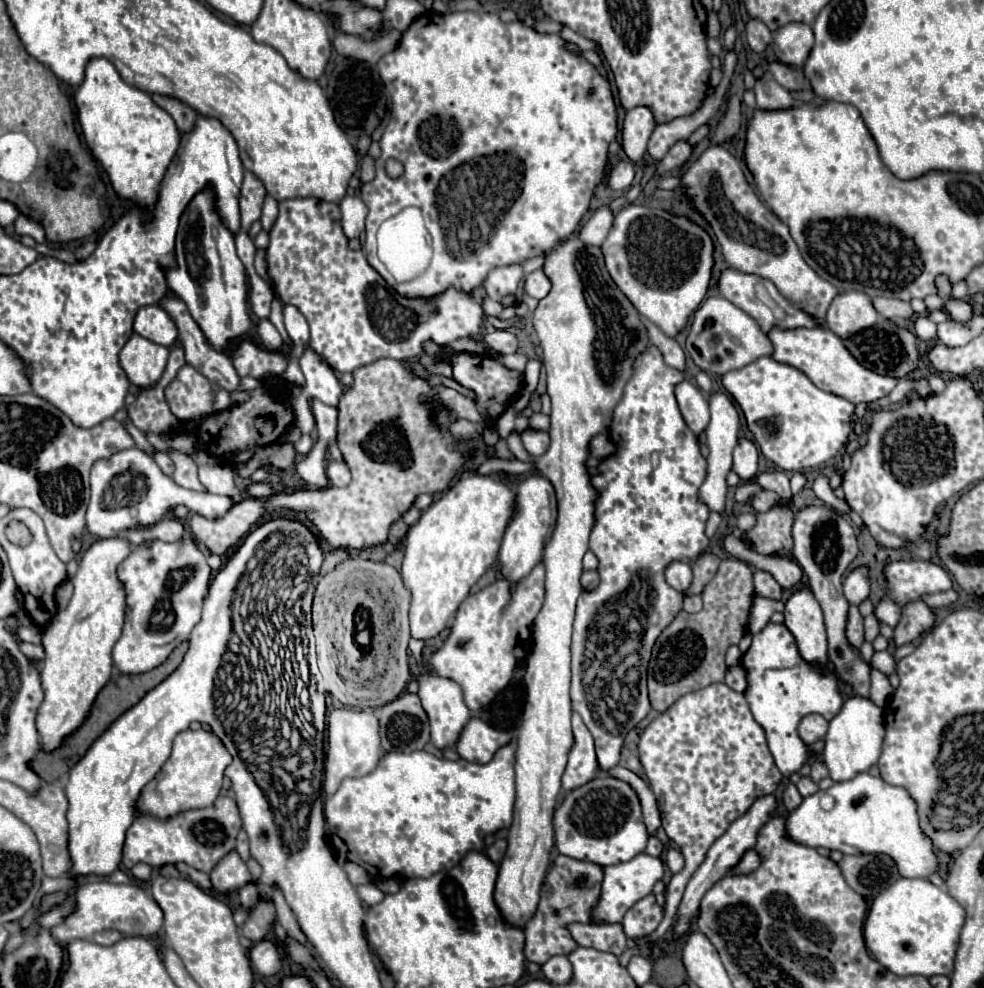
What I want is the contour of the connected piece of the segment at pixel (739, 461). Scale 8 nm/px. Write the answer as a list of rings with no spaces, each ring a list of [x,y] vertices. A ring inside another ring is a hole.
[[[739,440],[735,452],[733,452],[733,472],[743,480],[749,482],[757,476],[757,458],[759,450],[751,440]]]

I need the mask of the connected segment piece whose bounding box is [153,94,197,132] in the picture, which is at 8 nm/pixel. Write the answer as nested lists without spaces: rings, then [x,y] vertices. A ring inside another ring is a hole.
[[[155,94],[153,100],[155,100],[157,106],[161,106],[163,110],[167,110],[173,116],[173,120],[177,122],[177,128],[181,132],[191,132],[193,130],[195,120],[197,120],[197,112],[195,110],[191,110],[187,104],[179,102],[175,98],[165,98],[165,96],[157,96]]]

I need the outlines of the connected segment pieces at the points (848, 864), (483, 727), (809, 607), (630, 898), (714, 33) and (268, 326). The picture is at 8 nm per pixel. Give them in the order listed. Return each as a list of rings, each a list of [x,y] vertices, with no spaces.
[[[859,854],[843,856],[839,868],[845,882],[865,900],[875,898],[881,890],[889,888],[901,878],[895,862],[887,854]]]
[[[471,718],[461,730],[459,740],[455,744],[461,758],[477,764],[485,764],[493,758],[493,754],[511,740],[511,736],[503,730],[495,730],[487,722],[479,718]]]
[[[807,586],[797,588],[785,602],[785,626],[797,640],[801,656],[811,662],[819,664],[821,668],[827,666],[827,634],[825,622],[819,602],[813,598],[813,592]]]
[[[639,854],[629,862],[615,864],[615,866],[603,866],[603,882],[601,882],[601,896],[597,904],[591,910],[591,922],[595,924],[619,924],[625,916],[625,912],[645,898],[653,884],[663,878],[663,862],[659,858],[653,858],[649,854]]]
[[[711,11],[708,13],[707,25],[706,25],[706,34],[713,38],[718,38],[720,34],[720,22],[716,12]]]
[[[261,320],[257,324],[257,332],[259,332],[267,350],[281,350],[283,348],[283,338],[279,336],[277,328],[269,320]]]

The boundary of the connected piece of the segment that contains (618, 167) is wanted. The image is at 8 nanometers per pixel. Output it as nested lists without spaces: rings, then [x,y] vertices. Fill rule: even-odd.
[[[621,160],[621,162],[617,162],[617,164],[611,168],[611,172],[609,172],[609,176],[607,176],[607,186],[609,186],[611,190],[627,190],[627,188],[631,186],[631,182],[633,182],[633,176],[635,176],[633,164]]]

